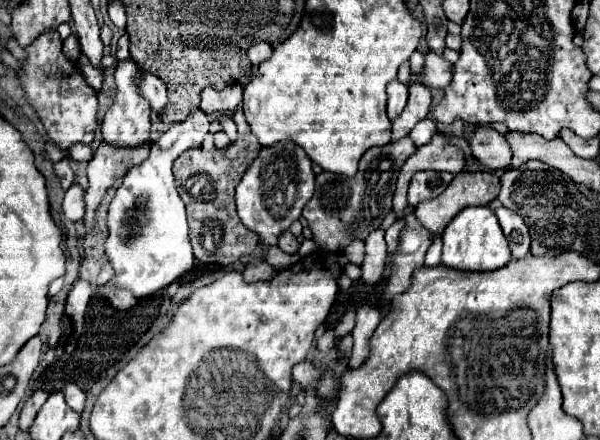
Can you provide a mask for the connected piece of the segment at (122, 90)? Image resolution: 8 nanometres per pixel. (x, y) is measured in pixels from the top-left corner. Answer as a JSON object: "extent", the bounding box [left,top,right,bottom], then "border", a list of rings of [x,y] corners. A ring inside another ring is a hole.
{"extent":[101,61,149,147],"border":[[[123,61],[119,63],[115,71],[115,99],[113,105],[105,111],[101,121],[101,135],[103,141],[113,147],[139,147],[149,139],[149,101],[145,101],[135,85],[135,75],[139,73],[139,65],[135,61]]]}

